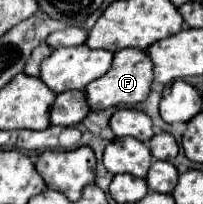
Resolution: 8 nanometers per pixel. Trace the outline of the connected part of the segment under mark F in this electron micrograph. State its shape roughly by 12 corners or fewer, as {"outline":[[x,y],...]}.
{"outline":[[145,50],[115,52],[85,88],[89,110],[139,104],[153,82]]}

